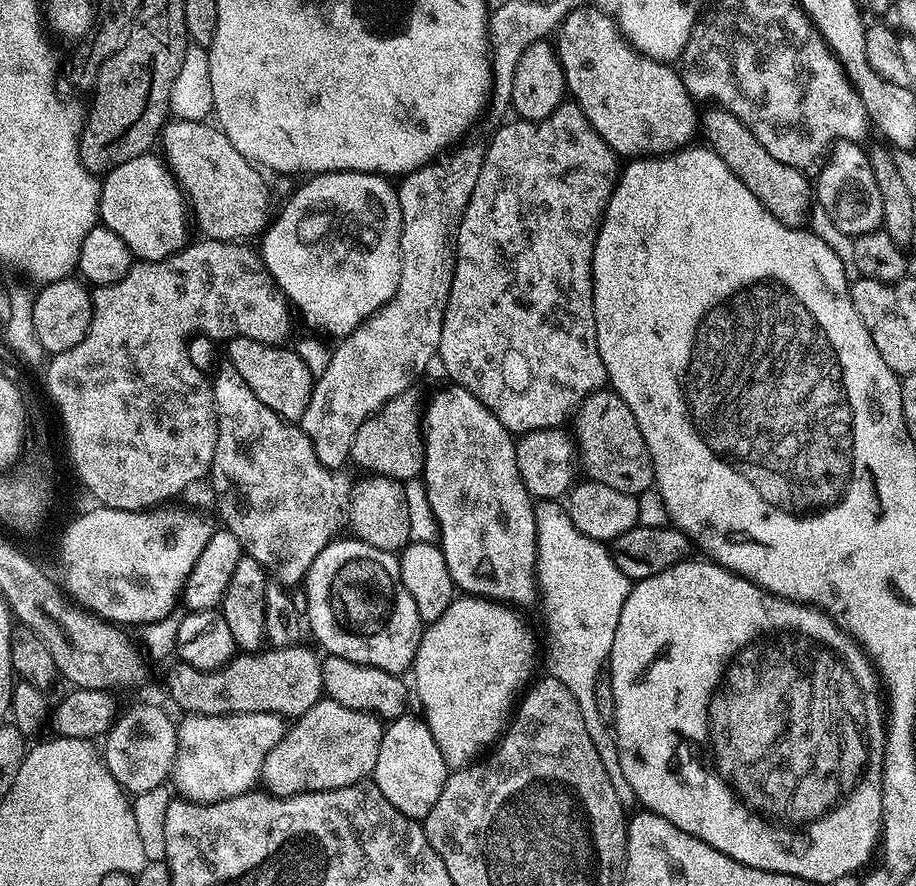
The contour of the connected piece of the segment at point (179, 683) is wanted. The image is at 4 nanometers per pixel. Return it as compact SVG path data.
M295 646L290 648L265 647L258 652L246 652L233 656L229 664L224 664L213 672L198 670L183 662L168 672L168 692L172 700L188 714L199 716L229 716L230 714L274 714L281 718L295 718L306 714L322 698L321 657L315 656L308 648Z

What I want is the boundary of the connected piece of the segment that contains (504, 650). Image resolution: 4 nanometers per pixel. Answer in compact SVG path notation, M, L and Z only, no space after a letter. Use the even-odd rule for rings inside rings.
M464 594L453 599L452 605L448 607L446 614L442 614L442 618L438 618L424 629L424 636L420 640L416 660L410 669L410 676L416 679L416 688L414 684L415 699L417 696L420 699L421 706L424 707L422 719L427 722L430 734L434 734L434 742L438 742L438 750L442 750L442 758L448 763L449 769L467 768L477 759L476 752L482 751L481 753L483 753L485 749L499 741L510 723L510 717L518 703L518 697L529 687L530 681L533 679L532 667L536 664L536 640L532 637L531 630L524 625L523 618L516 612L519 611L513 610L507 603L489 600L483 596Z

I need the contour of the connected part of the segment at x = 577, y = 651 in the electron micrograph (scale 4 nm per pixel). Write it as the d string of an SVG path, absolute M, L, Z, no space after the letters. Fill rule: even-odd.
M541 499L535 505L536 510L536 586L538 589L539 607L544 607L544 620L548 623L548 668L547 675L553 676L570 694L574 694L574 702L578 702L578 710L582 710L582 722L586 722L586 730L590 734L590 742L594 742L594 750L598 750L598 758L602 758L602 766L606 766L606 775L613 782L622 777L622 766L618 758L616 733L613 725L598 710L594 698L594 678L598 678L598 670L609 663L614 646L614 630L618 630L618 618L622 614L622 606L628 597L630 581L618 566L614 566L612 553L601 541L590 538L570 522L570 514L563 503L555 499Z

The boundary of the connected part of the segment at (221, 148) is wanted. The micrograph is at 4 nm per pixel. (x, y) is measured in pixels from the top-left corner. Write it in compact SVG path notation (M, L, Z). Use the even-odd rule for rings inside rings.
M176 118L165 123L162 144L163 140L163 159L172 169L176 180L184 190L191 215L194 217L195 227L197 224L204 231L201 233L207 239L248 242L251 241L251 236L259 237L267 229L274 207L272 208L272 196L268 193L268 184L264 181L265 173L251 160L238 154L238 150L234 150L234 146L230 142L230 138L226 138L226 134L220 131L215 123Z

